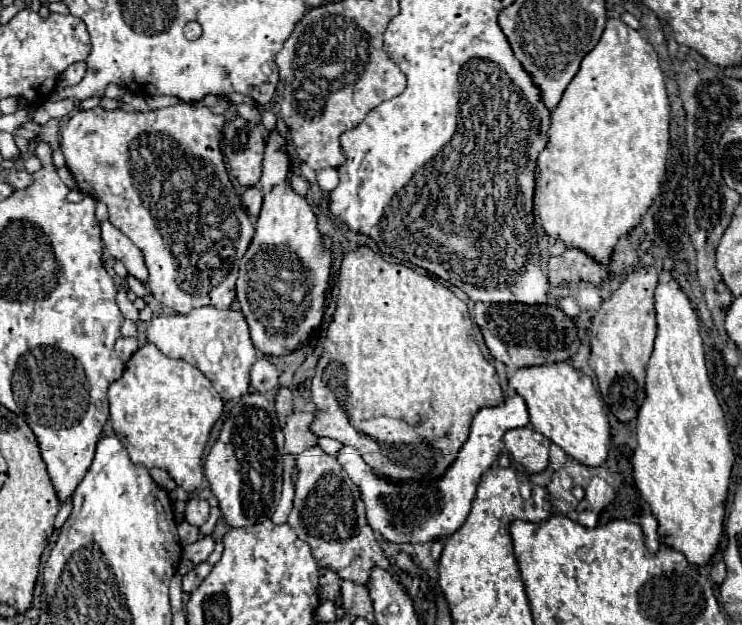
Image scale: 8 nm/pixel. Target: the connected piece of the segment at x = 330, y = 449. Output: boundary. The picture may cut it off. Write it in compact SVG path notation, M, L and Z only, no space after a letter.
M320 437L318 439L318 445L329 455L336 457L336 454L342 448L343 444L338 442L337 440L328 438L328 437Z

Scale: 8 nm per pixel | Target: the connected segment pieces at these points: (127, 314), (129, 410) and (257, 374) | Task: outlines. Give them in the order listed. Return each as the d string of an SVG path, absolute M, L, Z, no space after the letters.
M126 284L118 286L118 296L116 296L118 308L120 308L120 312L124 314L124 318L130 318L130 320L138 320L138 310L136 310L136 308L134 308L134 304L132 304L132 302L126 298L126 292L128 292Z
M144 344L126 362L122 378L108 388L108 398L112 428L124 436L132 462L162 468L180 488L194 492L204 478L204 446L224 410L224 402L210 380L196 366L168 358L154 345Z
M258 356L258 360L254 362L254 366L250 370L250 384L260 394L266 394L266 392L278 388L278 368L266 356Z

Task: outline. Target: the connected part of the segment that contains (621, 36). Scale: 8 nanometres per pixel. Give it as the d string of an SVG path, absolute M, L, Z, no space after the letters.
M610 18L606 22L606 30L604 30L600 42L594 46L592 52L586 54L586 58L580 64L578 74L574 76L574 80L566 88L558 108L554 110L552 120L550 120L550 128L548 128L548 142L538 156L538 172L540 174L536 178L536 190L534 190L534 212L540 216L542 228L546 230L546 234L552 236L552 238L564 240L570 248L584 250L586 254L590 254L592 258L596 258L600 262L608 262L610 256L612 256L612 248L616 246L618 238L628 234L634 226L640 224L648 206L660 194L660 184L662 184L662 176L666 174L666 158L668 158L668 148L670 148L668 126L670 126L670 100L668 100L668 94L666 94L664 76L662 76L654 48L640 36L640 32L626 26L620 18Z

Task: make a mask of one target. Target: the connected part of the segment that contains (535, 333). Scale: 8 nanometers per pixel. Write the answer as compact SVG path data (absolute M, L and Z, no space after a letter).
M484 304L474 308L474 320L482 330L486 346L494 360L504 362L508 368L528 368L556 362L570 362L580 348L580 328L574 318L566 316L556 304Z

